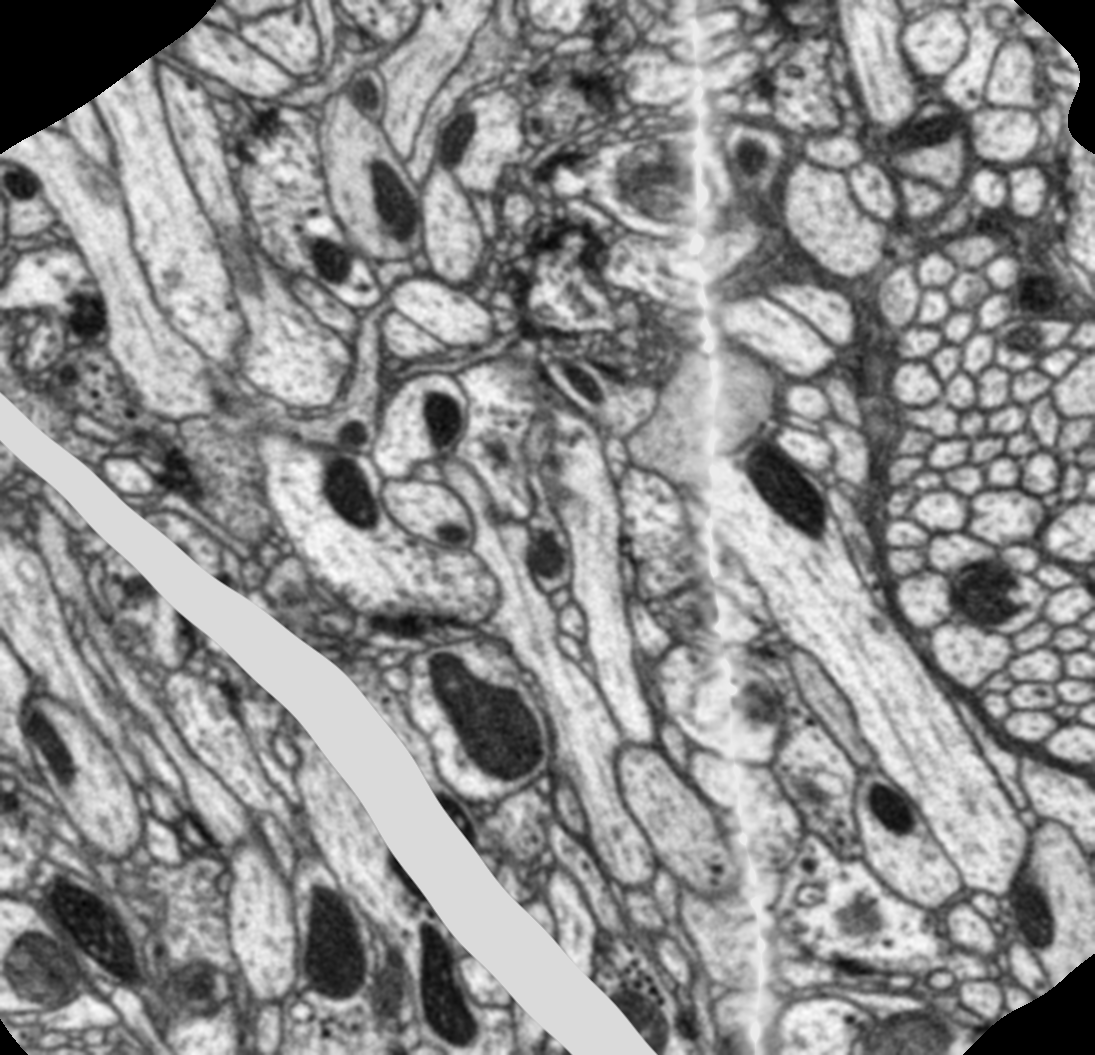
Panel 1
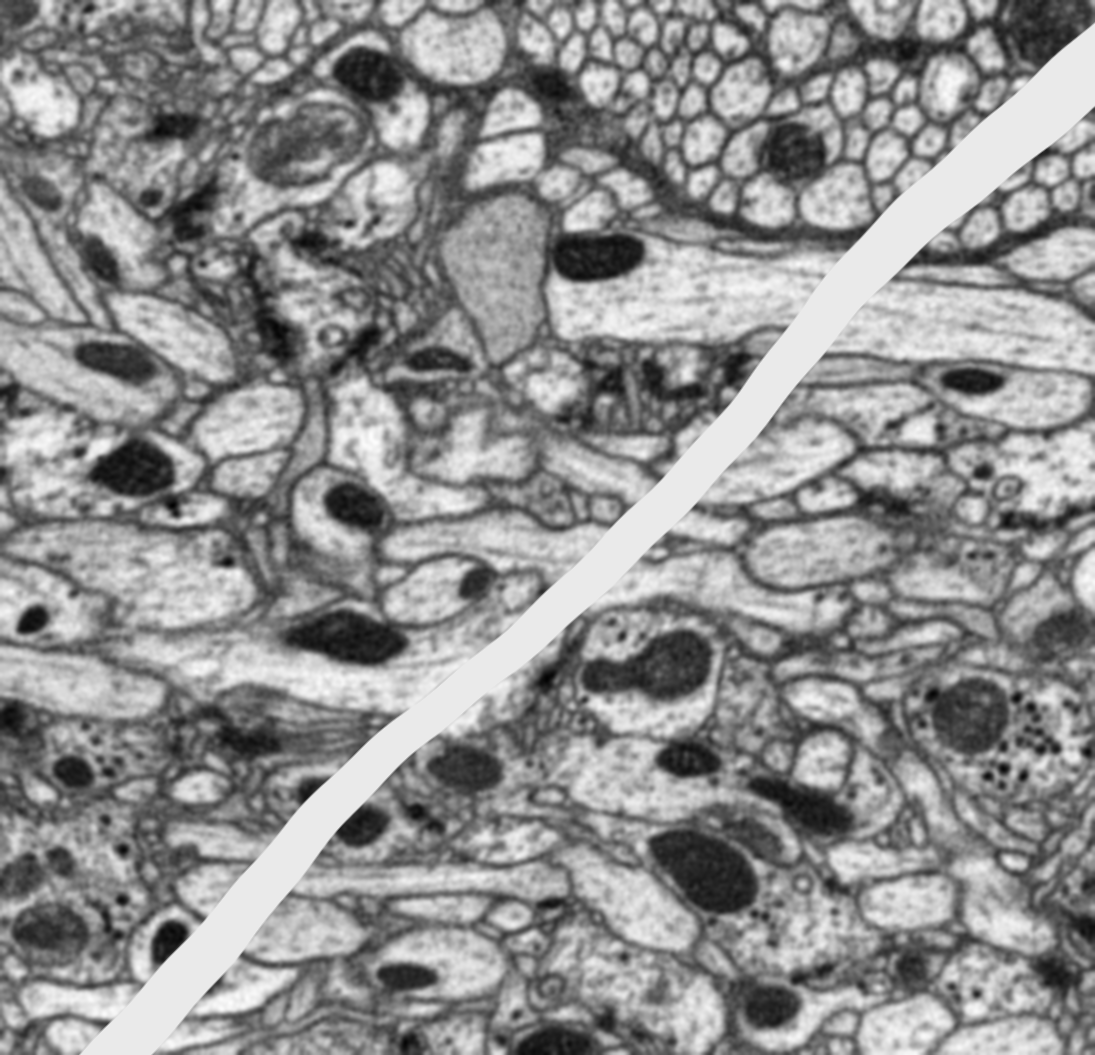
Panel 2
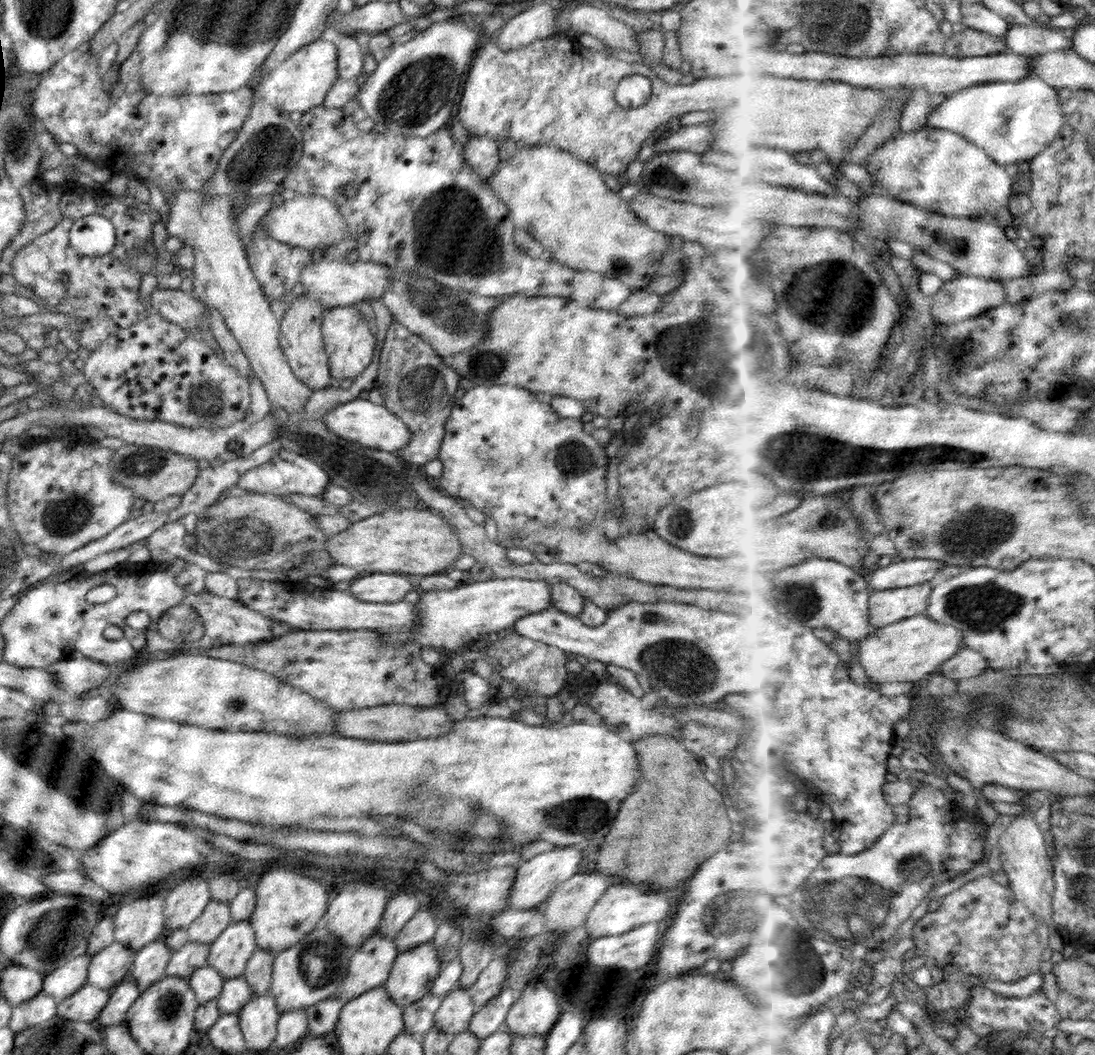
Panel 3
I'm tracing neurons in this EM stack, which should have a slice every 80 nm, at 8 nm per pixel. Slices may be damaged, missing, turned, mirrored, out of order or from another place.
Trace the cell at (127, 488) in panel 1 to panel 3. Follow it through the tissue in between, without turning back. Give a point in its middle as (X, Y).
(961, 298)

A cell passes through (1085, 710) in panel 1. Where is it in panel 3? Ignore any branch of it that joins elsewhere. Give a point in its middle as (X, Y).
(150, 964)

